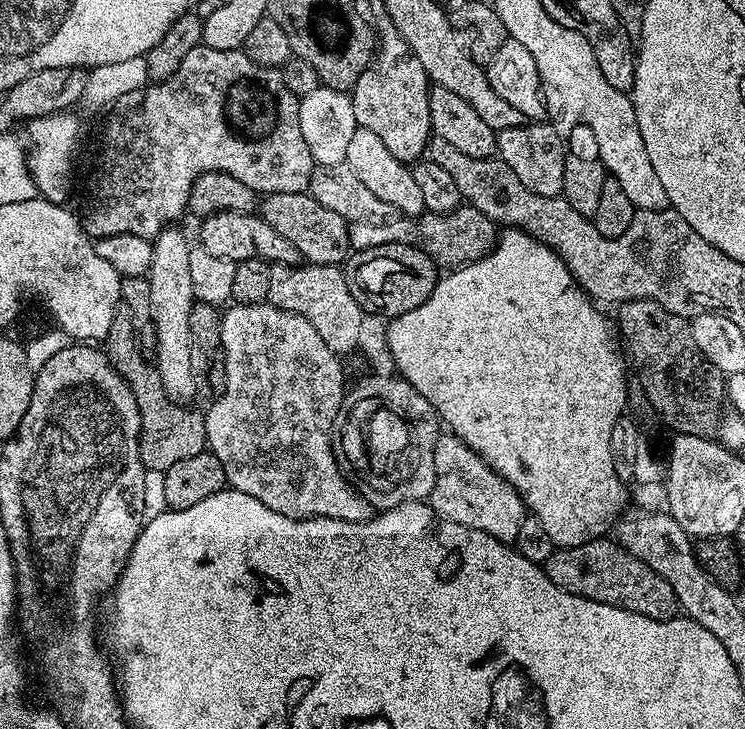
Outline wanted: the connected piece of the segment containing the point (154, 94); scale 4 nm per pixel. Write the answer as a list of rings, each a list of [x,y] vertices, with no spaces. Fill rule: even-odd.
[[[203,42],[197,48],[190,50],[190,54],[186,54],[186,59],[183,60],[182,66],[178,66],[178,70],[174,70],[174,74],[169,80],[161,80],[159,82],[149,83],[147,86],[139,88],[138,90],[130,90],[130,94],[122,94],[122,98],[118,98],[107,109],[108,117],[104,120],[104,129],[100,132],[100,149],[96,152],[96,169],[92,172],[92,181],[88,184],[88,201],[84,204],[84,216],[82,212],[82,223],[85,232],[89,237],[99,238],[101,236],[113,236],[114,234],[134,234],[143,240],[152,240],[159,232],[164,231],[165,228],[175,225],[176,219],[180,215],[185,215],[188,212],[188,199],[190,198],[190,190],[196,179],[199,178],[203,172],[221,172],[222,174],[230,174],[230,178],[238,178],[238,182],[246,182],[246,186],[250,186],[250,190],[254,190],[257,194],[267,194],[273,192],[274,194],[294,194],[295,192],[308,192],[308,183],[312,177],[312,170],[314,161],[310,154],[310,146],[306,146],[306,138],[302,138],[302,122],[298,122],[298,110],[300,109],[300,101],[296,95],[290,90],[290,86],[286,86],[284,81],[284,73],[280,68],[267,68],[258,62],[254,62],[254,58],[250,58],[248,53],[235,48],[234,50],[214,50],[210,46],[206,46]]]

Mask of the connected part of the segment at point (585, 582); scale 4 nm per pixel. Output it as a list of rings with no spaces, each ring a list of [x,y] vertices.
[[[601,538],[587,541],[585,545],[573,548],[560,546],[552,551],[554,552],[550,553],[548,557],[546,555],[543,557],[542,567],[550,578],[550,582],[554,582],[554,586],[558,586],[563,592],[569,592],[594,602],[602,602],[606,606],[618,606],[627,612],[642,614],[646,618],[655,620],[671,620],[677,615],[676,595],[670,582],[666,582],[666,578],[662,578],[662,574],[650,570],[650,566],[646,566],[646,562],[642,562],[642,558],[630,554],[615,539]]]

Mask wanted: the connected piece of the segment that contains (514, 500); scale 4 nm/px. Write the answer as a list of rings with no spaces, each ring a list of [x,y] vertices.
[[[451,434],[441,435],[434,446],[434,490],[430,503],[437,516],[482,530],[503,544],[512,544],[526,517],[524,499],[470,446]]]

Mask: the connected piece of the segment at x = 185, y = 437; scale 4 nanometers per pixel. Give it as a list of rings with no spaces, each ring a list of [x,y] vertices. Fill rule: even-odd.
[[[117,304],[114,322],[110,322],[110,330],[102,341],[108,353],[108,361],[114,370],[127,382],[134,394],[134,402],[138,402],[140,415],[140,457],[145,469],[168,472],[174,462],[182,462],[182,458],[194,458],[194,454],[205,451],[208,435],[204,425],[205,413],[195,412],[183,403],[174,401],[166,394],[166,386],[162,384],[160,372],[149,357],[140,352],[140,344],[134,334],[134,326],[130,322],[130,310],[124,304]]]

